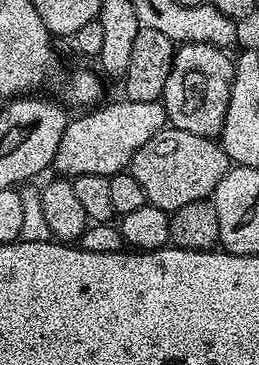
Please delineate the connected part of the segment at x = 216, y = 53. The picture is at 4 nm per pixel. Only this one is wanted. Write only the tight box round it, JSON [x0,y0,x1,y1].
[161,42,235,139]

